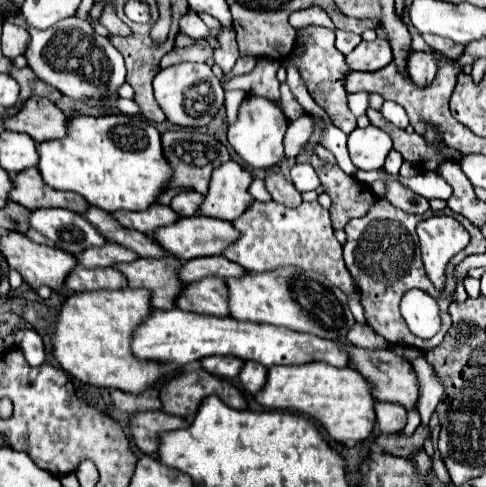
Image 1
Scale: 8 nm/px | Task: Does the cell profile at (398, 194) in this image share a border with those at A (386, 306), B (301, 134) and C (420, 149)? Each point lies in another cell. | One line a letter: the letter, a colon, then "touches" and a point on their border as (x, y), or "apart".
A: touches (404, 209)
B: apart
C: apart

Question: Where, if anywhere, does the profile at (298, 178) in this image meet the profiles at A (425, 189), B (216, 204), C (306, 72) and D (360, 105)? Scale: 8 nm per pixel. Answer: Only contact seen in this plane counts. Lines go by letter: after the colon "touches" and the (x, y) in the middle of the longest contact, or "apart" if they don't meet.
A: apart
B: apart
C: apart
D: apart

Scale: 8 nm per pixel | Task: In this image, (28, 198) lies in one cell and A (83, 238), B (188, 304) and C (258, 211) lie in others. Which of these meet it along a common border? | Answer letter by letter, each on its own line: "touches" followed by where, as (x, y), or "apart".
A: touches (60, 207)
B: apart
C: apart

